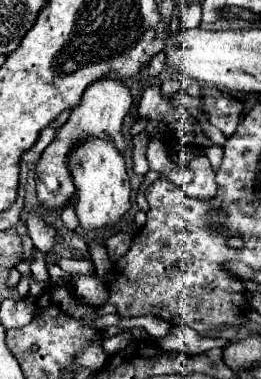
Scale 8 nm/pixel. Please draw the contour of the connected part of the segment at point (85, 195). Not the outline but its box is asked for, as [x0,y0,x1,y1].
[68,141,130,231]

